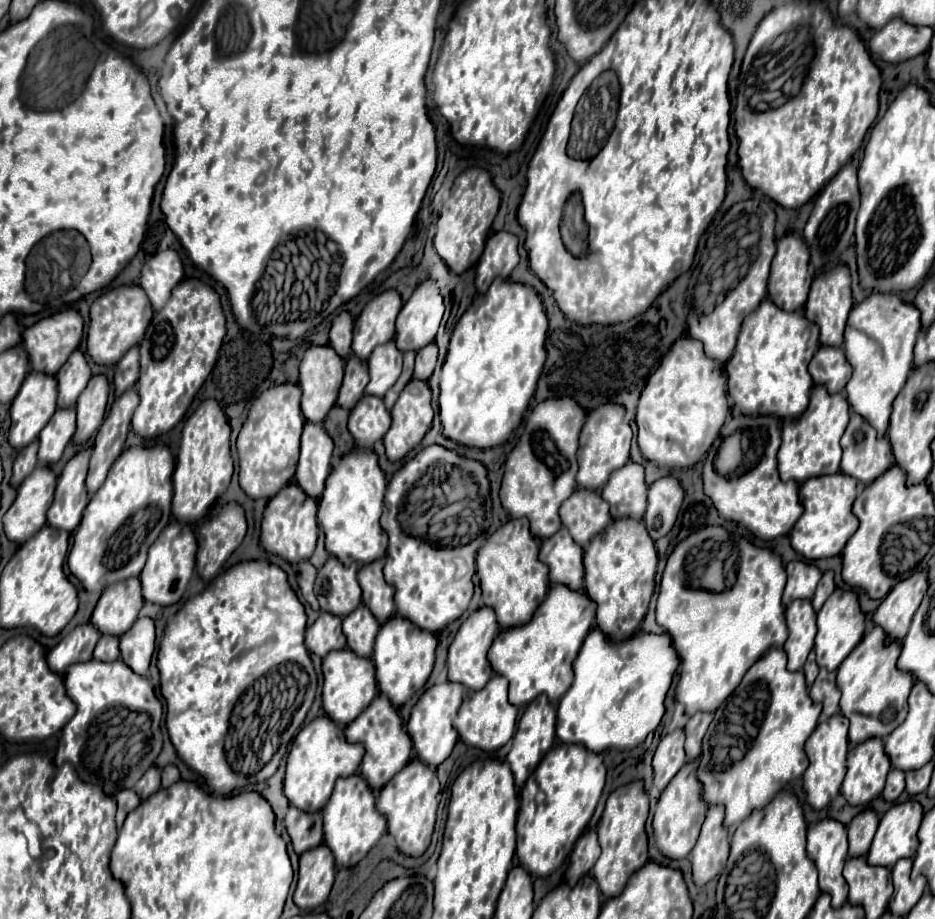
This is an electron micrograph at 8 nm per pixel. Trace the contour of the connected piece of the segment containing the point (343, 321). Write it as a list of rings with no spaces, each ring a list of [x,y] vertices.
[[[340,313],[330,329],[330,347],[336,349],[336,353],[344,359],[348,359],[352,355],[352,349],[350,349],[350,343],[352,343],[352,317],[350,313]]]

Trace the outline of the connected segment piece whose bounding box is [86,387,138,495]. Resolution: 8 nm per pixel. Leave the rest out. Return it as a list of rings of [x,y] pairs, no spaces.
[[[132,387],[114,401],[108,417],[98,429],[86,479],[86,489],[90,495],[96,493],[96,489],[100,489],[100,485],[108,475],[108,469],[124,451],[124,443],[130,431],[130,421],[136,405],[138,405],[138,393],[136,387]]]

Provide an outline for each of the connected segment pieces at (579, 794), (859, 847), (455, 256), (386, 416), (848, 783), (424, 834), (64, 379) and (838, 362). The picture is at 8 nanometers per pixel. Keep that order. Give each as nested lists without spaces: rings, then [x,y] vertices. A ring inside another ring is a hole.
[[[558,743],[546,753],[546,757],[540,761],[540,765],[520,791],[516,857],[530,875],[548,877],[564,863],[578,837],[586,831],[600,801],[600,795],[604,791],[604,783],[606,783],[606,767],[602,763],[602,757],[584,749],[582,745]],[[538,793],[546,795],[544,807],[536,807],[534,817],[524,819],[522,795],[538,795]]]
[[[868,809],[854,817],[854,821],[848,825],[848,841],[850,841],[850,857],[866,857],[874,833],[878,829],[878,815]]]
[[[466,169],[452,185],[450,199],[444,201],[440,219],[436,223],[436,237],[434,237],[434,249],[446,263],[446,267],[452,273],[464,273],[472,265],[478,263],[480,253],[484,251],[484,243],[488,239],[490,225],[498,213],[500,205],[500,191],[494,187],[492,177],[484,169]]]
[[[364,395],[350,411],[348,431],[360,449],[372,449],[390,429],[390,413],[380,397]]]
[[[880,739],[864,741],[864,745],[852,747],[848,753],[842,795],[854,807],[868,805],[882,793],[888,771],[890,761]]]
[[[418,759],[410,761],[392,781],[380,791],[376,807],[388,821],[388,833],[394,837],[396,847],[400,853],[408,857],[420,857],[430,847],[434,823],[436,823],[436,809],[438,809],[438,777],[436,773],[422,765]]]
[[[74,351],[70,355],[70,359],[64,363],[56,379],[58,379],[58,409],[76,407],[80,393],[86,389],[90,381],[90,367],[82,351]]]
[[[820,347],[810,363],[810,375],[814,379],[814,385],[824,385],[828,393],[842,393],[852,369],[846,363],[842,349],[832,347]]]

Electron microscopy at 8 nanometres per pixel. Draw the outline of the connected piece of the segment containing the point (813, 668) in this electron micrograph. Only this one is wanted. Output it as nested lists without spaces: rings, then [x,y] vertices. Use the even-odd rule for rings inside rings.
[[[814,651],[808,655],[808,661],[804,665],[804,675],[806,675],[806,683],[808,687],[812,687],[812,681],[816,681],[816,673],[818,673],[818,665],[816,665],[816,655]]]

